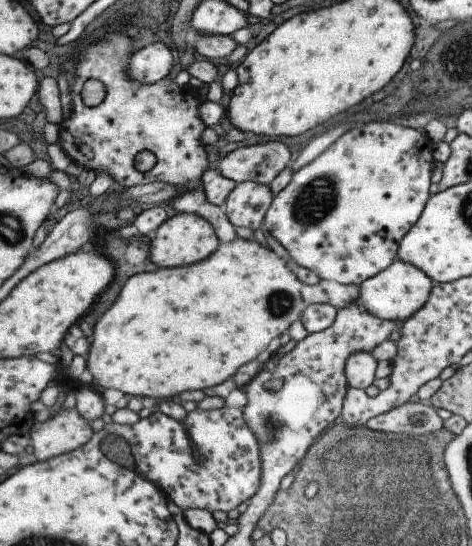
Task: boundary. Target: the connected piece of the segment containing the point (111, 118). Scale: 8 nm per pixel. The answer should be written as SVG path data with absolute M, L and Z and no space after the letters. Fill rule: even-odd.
M112 33L106 39L102 39L98 45L88 47L84 51L84 55L80 55L80 61L76 61L76 79L72 81L72 89L70 89L70 99L72 99L72 111L66 119L60 121L58 145L60 149L66 153L66 157L70 158L71 163L75 163L83 170L94 171L97 175L107 173L112 181L130 188L132 185L142 185L152 183L150 181L168 183L171 186L183 186L182 193L178 197L172 197L172 206L180 213L191 212L204 218L214 229L219 243L228 243L232 239L236 239L236 231L234 226L228 221L222 207L212 205L206 201L204 189L202 189L201 175L209 166L206 161L206 151L201 142L201 134L205 129L205 125L198 115L198 106L201 103L196 88L189 84L178 86L173 79L166 77L156 81L156 83L138 83L138 81L130 81L126 77L126 67L130 61L130 55L134 53L132 44L134 39L130 41L124 35ZM88 79L98 79L104 85L104 99L94 107L86 107L80 99L80 93L84 81ZM138 151L150 151L156 161L153 167L146 172L139 172L134 168L134 156Z

